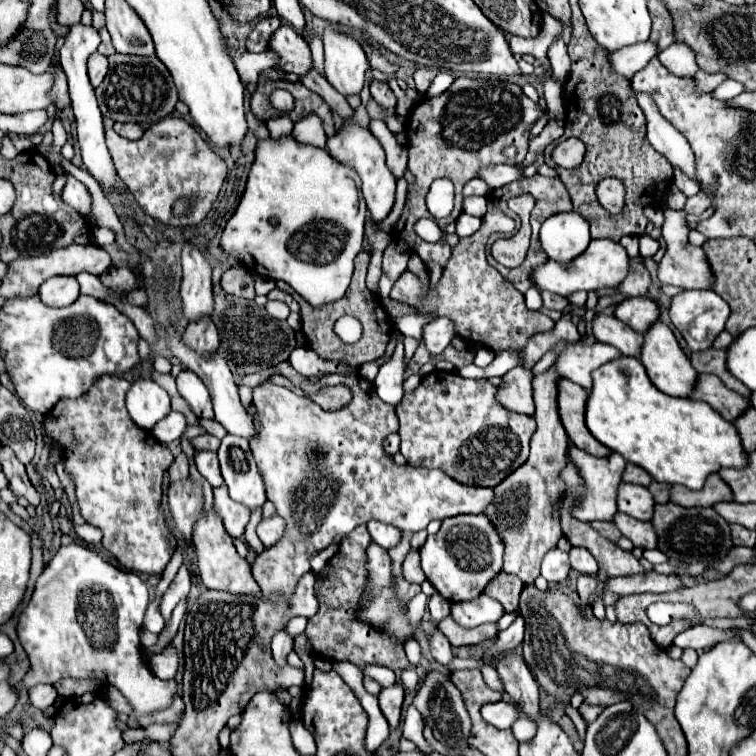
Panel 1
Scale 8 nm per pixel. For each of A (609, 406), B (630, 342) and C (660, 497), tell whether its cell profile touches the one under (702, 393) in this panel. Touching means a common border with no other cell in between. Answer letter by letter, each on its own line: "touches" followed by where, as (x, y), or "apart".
A: touches (711, 408)
B: apart
C: apart

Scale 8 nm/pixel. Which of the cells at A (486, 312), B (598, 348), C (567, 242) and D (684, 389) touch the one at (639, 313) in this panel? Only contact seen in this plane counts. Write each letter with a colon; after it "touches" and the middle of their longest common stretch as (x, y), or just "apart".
A: apart
B: apart
C: apart
D: touches (650, 325)

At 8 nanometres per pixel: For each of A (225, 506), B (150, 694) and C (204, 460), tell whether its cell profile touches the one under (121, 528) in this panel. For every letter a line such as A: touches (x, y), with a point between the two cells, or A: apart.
A: apart
B: touches (129, 569)
C: apart

